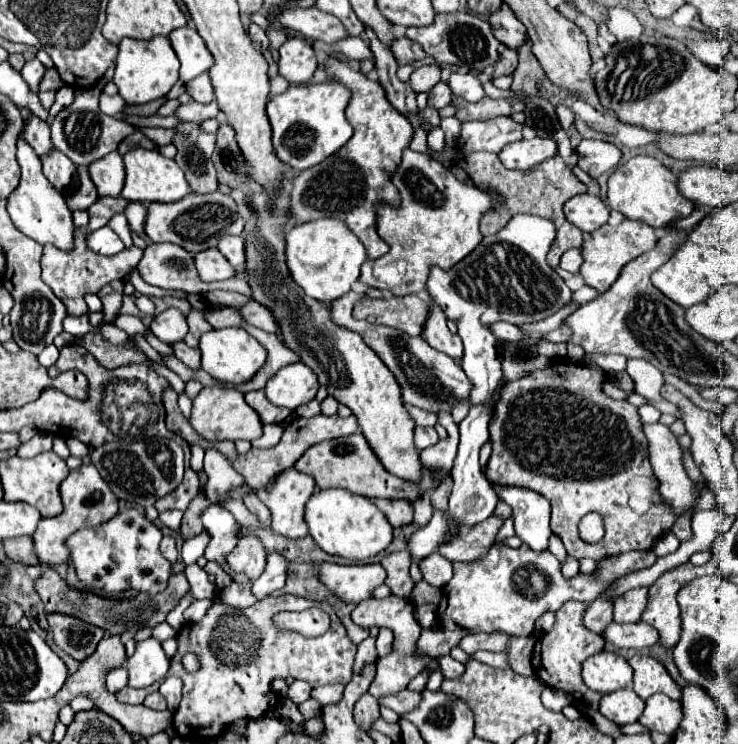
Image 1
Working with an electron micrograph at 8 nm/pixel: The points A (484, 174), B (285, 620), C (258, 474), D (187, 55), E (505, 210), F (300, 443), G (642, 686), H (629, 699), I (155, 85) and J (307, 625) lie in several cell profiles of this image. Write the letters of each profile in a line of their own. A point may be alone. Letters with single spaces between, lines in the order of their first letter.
A E
B J
C F
D
G
H
I

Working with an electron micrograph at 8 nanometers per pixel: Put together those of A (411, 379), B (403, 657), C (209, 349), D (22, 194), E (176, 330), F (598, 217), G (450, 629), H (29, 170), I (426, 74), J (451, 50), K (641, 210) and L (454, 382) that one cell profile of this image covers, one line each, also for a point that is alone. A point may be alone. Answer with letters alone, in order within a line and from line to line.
A L
B
C
D H
E
F
G
I
J
K

